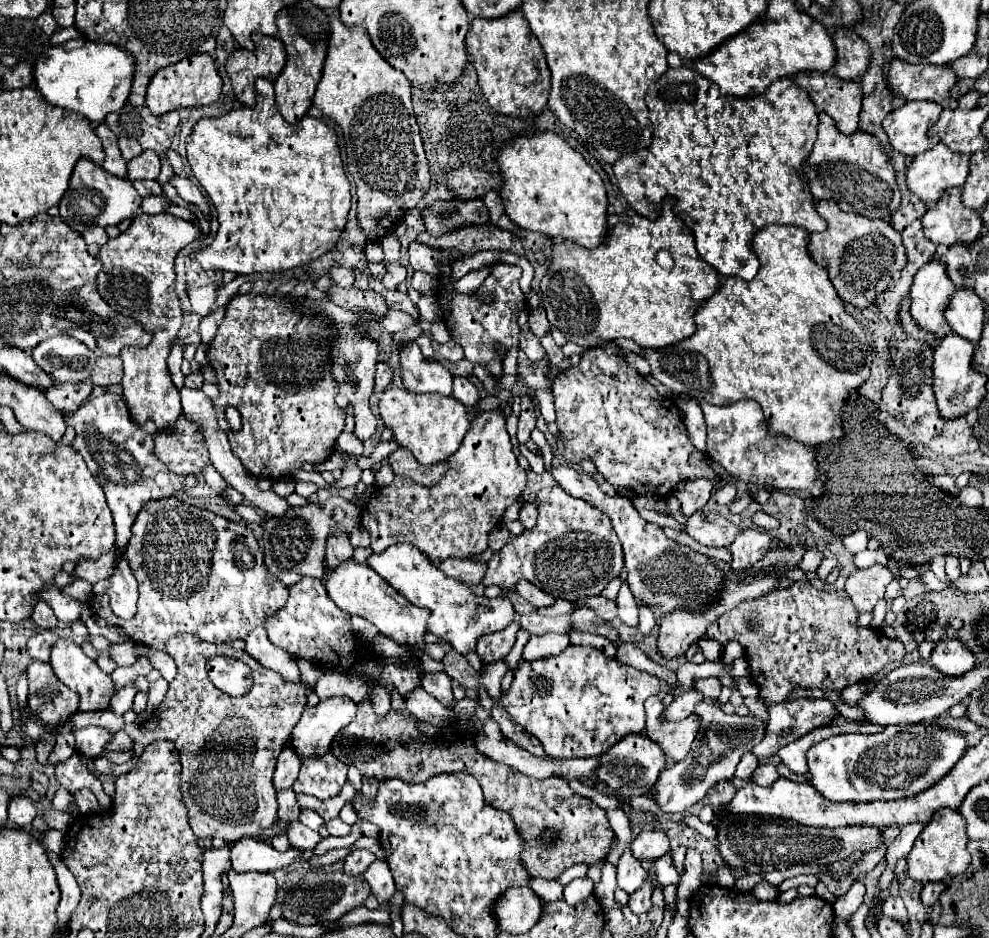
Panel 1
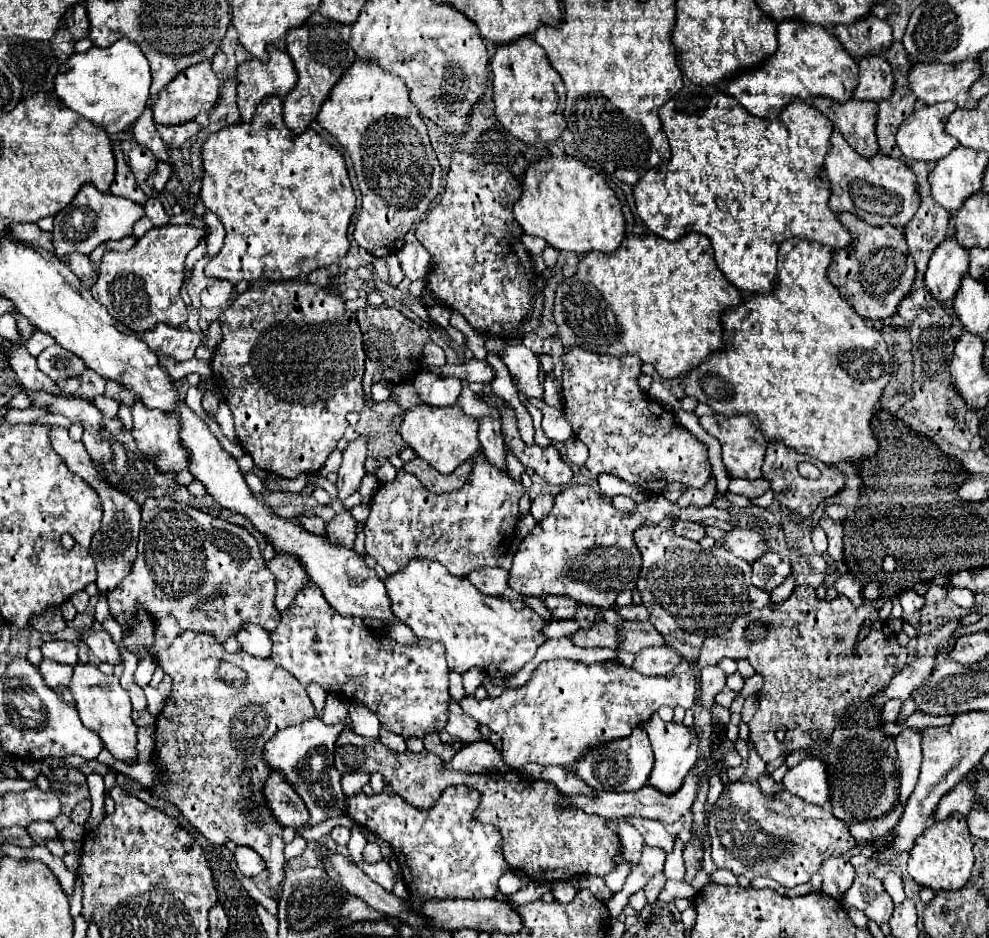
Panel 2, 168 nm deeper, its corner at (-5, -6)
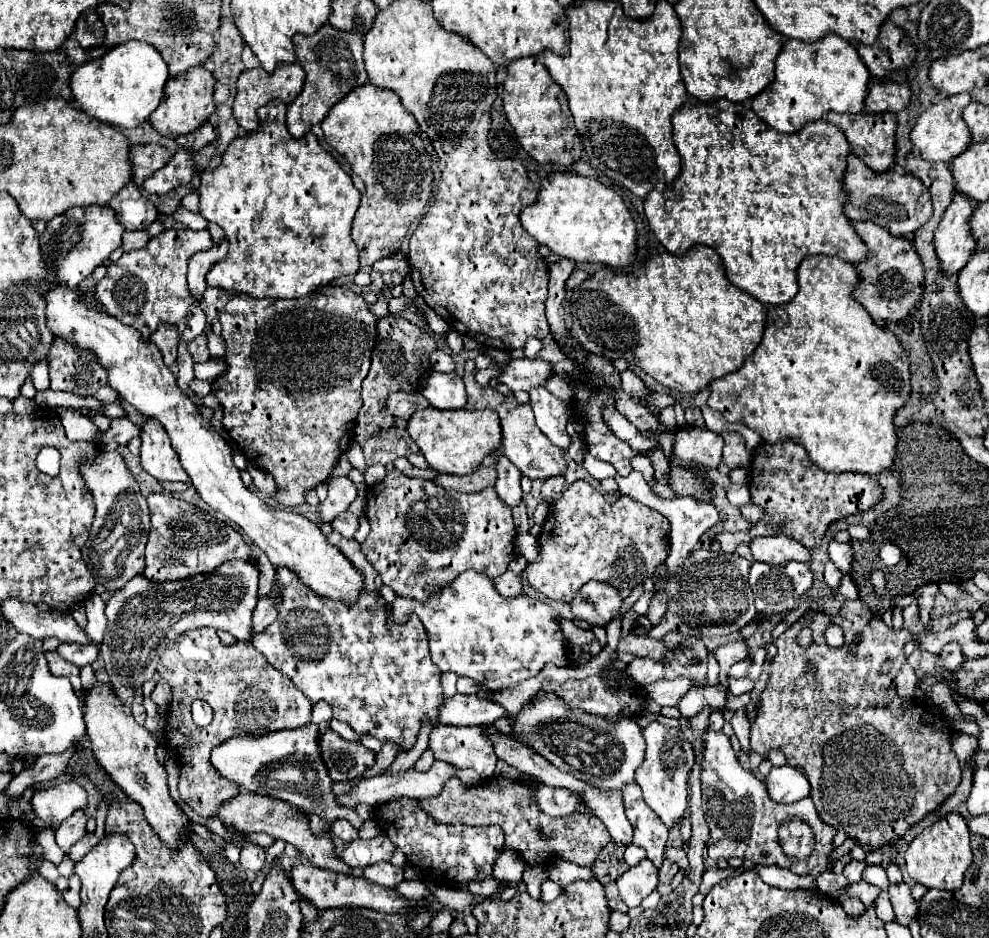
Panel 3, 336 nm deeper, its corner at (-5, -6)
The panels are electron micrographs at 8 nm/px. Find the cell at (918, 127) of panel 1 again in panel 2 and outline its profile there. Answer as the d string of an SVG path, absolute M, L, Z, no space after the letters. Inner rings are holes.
M941 102L915 110L897 132L901 152L911 160L937 162L959 146L959 140L945 134L945 124L957 102Z

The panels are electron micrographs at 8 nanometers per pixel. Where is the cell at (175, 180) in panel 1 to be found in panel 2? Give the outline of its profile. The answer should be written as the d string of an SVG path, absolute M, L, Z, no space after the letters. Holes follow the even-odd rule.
M209 210L205 212L205 224L209 228L209 234L207 234L207 256L217 256L219 250L223 248L223 238L225 238L225 230L223 230L223 224L219 222L219 218L215 214L211 214Z

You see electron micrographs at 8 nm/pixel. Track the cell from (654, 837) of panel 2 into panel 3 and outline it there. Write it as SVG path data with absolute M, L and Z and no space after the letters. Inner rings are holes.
M665 848L665 858L673 860L679 868L687 868L687 854L681 848Z

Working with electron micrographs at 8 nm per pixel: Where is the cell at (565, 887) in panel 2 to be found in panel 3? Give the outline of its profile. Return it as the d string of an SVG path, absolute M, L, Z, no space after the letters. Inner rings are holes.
M547 878L547 880L541 884L541 900L551 902L551 900L555 900L559 894L563 894L563 888L561 888L559 884L555 884L553 880Z

